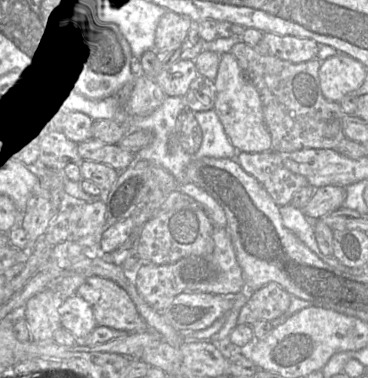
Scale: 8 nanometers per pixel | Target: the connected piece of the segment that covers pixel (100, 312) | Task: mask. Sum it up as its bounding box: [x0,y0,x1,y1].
[76,276,148,333]

